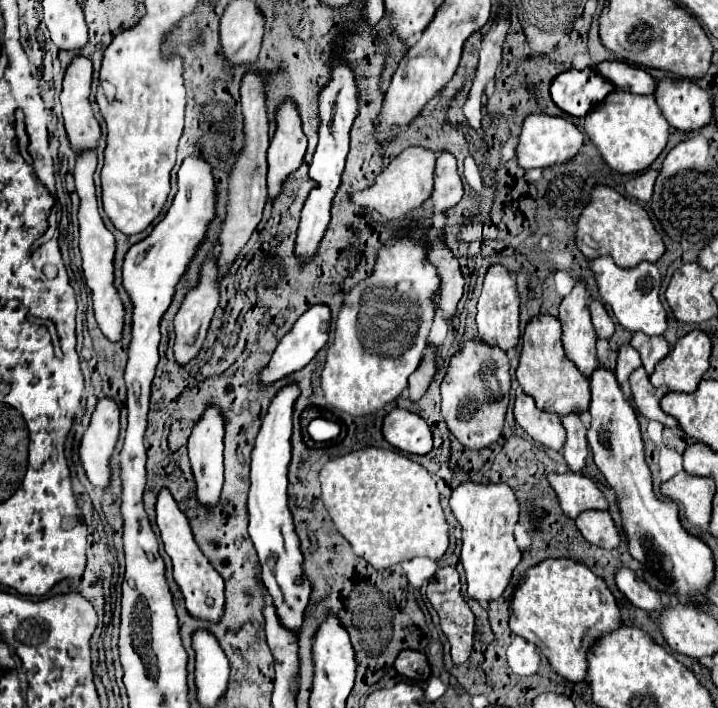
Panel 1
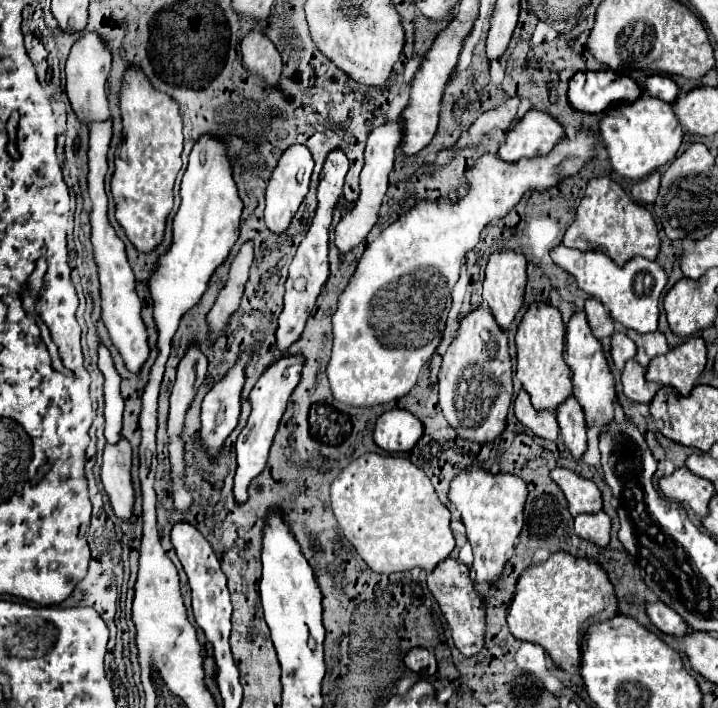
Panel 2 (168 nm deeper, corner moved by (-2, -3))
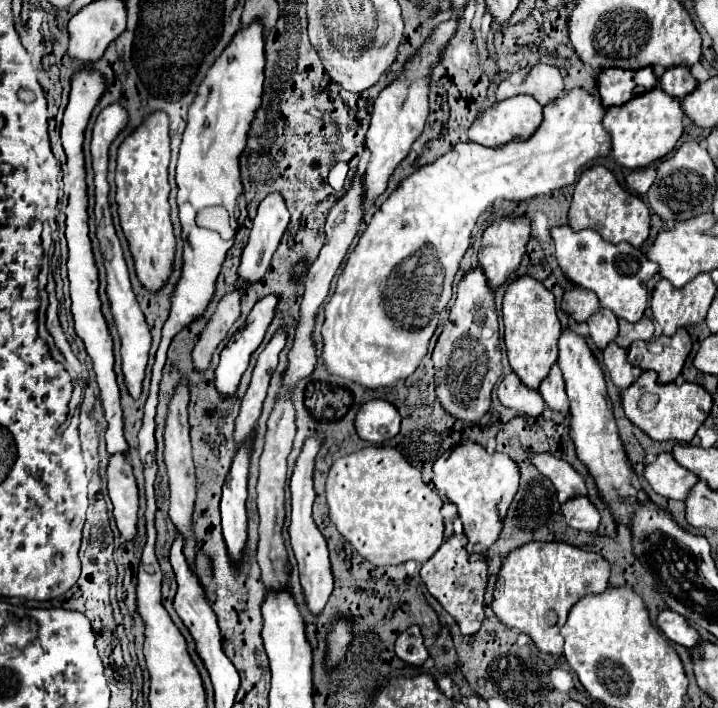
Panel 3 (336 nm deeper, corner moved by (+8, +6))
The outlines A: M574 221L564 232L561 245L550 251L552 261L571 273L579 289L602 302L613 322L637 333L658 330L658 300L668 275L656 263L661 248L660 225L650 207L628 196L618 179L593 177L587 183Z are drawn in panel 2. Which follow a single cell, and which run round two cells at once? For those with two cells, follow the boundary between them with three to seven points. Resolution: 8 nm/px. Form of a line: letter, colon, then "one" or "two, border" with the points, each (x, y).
A: two, border (561, 244), (581, 250), (601, 250), (620, 266), (635, 256), (643, 256), (655, 260)

